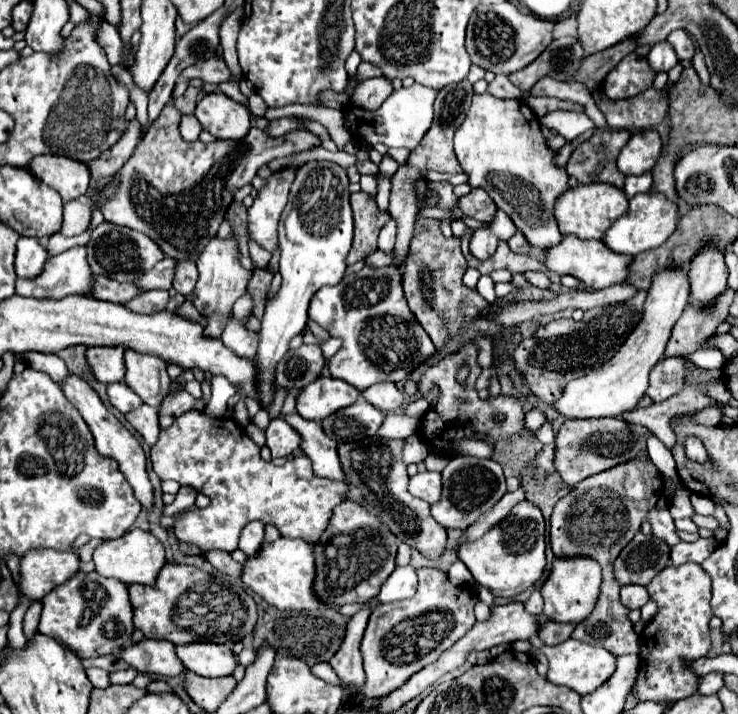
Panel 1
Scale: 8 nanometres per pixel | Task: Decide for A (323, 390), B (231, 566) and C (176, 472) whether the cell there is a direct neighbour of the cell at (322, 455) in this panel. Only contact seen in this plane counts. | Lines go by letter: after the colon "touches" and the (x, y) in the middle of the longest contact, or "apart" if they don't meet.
A: touches (307, 419)
B: apart
C: touches (314, 472)

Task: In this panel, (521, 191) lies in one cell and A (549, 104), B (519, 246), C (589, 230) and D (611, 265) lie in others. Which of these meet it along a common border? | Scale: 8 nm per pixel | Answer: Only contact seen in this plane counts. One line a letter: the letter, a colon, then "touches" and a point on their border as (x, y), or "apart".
A: touches (531, 109)
B: touches (524, 236)
C: touches (554, 213)
D: touches (554, 245)

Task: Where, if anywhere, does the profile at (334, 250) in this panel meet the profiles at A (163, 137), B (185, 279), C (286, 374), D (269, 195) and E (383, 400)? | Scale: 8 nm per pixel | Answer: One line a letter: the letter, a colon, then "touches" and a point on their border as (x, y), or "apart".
A: touches (326, 161)
B: apart
C: touches (276, 366)
D: touches (291, 183)
E: apart

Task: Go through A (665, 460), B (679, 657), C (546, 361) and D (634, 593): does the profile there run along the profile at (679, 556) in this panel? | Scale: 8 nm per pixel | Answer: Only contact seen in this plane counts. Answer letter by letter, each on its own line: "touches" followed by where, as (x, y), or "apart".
A: apart
B: touches (684, 563)
C: apart
D: apart

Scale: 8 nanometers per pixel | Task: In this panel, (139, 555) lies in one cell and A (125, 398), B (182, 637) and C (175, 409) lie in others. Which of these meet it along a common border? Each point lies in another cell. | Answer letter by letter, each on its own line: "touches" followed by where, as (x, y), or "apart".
A: apart
B: touches (155, 581)
C: apart

